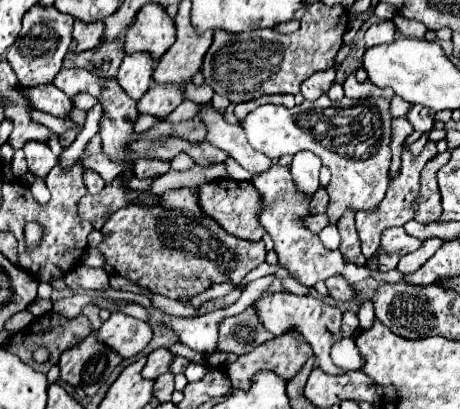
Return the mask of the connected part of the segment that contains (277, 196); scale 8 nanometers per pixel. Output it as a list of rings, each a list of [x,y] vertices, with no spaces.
[[[272,165],[268,171],[254,176],[252,183],[258,189],[260,203],[262,203],[262,211],[260,211],[258,217],[260,217],[262,227],[270,233],[270,237],[274,241],[278,261],[286,269],[290,269],[290,273],[300,283],[314,287],[318,281],[324,281],[324,279],[334,277],[334,275],[342,275],[348,283],[356,285],[356,283],[360,283],[360,281],[364,281],[372,275],[372,271],[368,267],[358,267],[354,263],[344,261],[340,251],[328,251],[322,245],[322,241],[318,239],[318,235],[312,233],[304,225],[304,215],[310,213],[312,195],[300,193],[300,189],[296,189],[296,183],[292,181],[292,175],[290,175],[290,167]]]

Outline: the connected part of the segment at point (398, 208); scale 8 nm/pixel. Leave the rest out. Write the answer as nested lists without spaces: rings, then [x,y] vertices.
[[[428,141],[422,149],[420,155],[412,155],[408,147],[402,149],[402,161],[400,161],[400,171],[390,177],[388,181],[388,191],[384,195],[384,201],[380,201],[380,205],[372,211],[372,213],[356,213],[356,231],[360,235],[360,241],[362,241],[362,253],[366,259],[372,259],[372,255],[376,253],[378,249],[378,243],[380,243],[380,235],[384,229],[388,227],[396,227],[396,225],[404,225],[406,221],[414,219],[414,211],[412,211],[412,201],[416,199],[416,193],[418,193],[418,181],[420,181],[420,171],[422,167],[426,165],[428,159],[436,157],[436,145],[432,141]]]

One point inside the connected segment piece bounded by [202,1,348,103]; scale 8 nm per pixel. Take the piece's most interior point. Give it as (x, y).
(241, 70)

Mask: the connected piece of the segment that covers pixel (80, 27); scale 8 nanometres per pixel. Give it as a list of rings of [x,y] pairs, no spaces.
[[[74,21],[74,39],[78,41],[76,51],[94,49],[100,43],[100,37],[104,33],[102,21],[92,21],[92,25],[84,25],[84,21]]]

